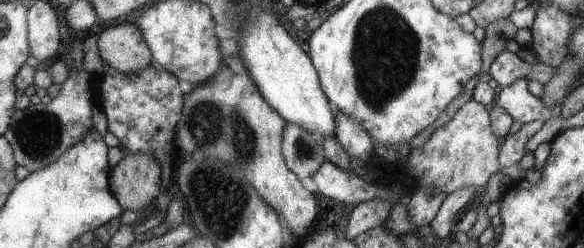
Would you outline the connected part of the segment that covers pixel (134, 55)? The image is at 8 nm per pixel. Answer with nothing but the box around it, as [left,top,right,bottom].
[98,21,154,73]

